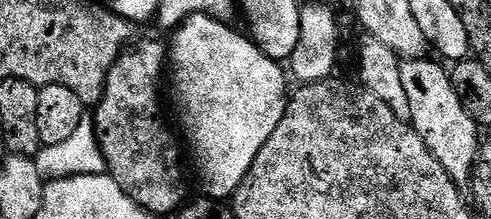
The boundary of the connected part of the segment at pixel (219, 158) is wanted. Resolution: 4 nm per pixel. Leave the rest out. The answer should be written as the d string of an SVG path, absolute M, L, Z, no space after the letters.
M190 16L173 33L174 45L168 48L168 64L174 68L174 100L178 103L178 120L186 131L186 140L197 159L198 172L205 195L215 202L226 202L244 182L256 154L264 150L264 142L272 138L288 103L287 73L277 60L268 58L254 45L249 35L230 28L229 23L211 16Z

